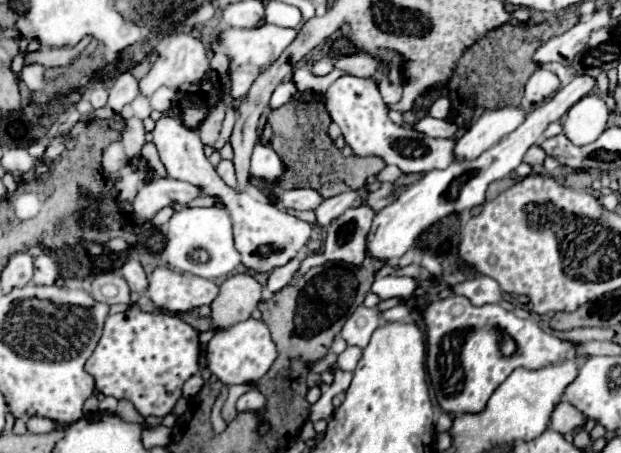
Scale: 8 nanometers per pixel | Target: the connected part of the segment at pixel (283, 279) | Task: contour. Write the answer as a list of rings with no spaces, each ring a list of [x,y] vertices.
[[[296,256],[296,258],[292,258],[288,264],[272,270],[270,276],[268,276],[268,290],[270,290],[270,292],[278,292],[278,290],[282,290],[284,286],[288,286],[288,284],[292,282],[294,274],[296,274],[298,268],[300,268],[300,262],[302,262],[302,258]]]

